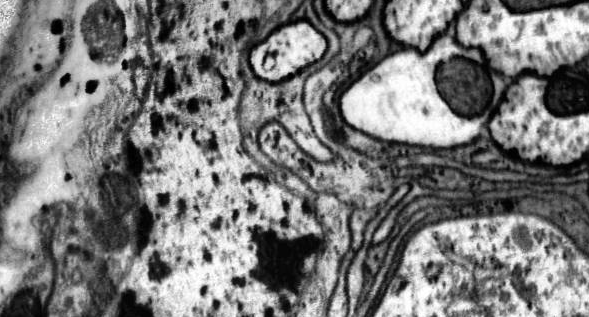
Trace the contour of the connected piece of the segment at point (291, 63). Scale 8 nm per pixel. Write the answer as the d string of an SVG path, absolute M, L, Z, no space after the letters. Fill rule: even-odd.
M295 21L295 23L287 23L275 29L263 43L253 47L249 61L259 79L265 79L269 83L279 83L293 77L295 73L309 67L311 63L319 61L325 51L327 51L327 39L309 21ZM267 57L273 59L273 65L265 63Z

